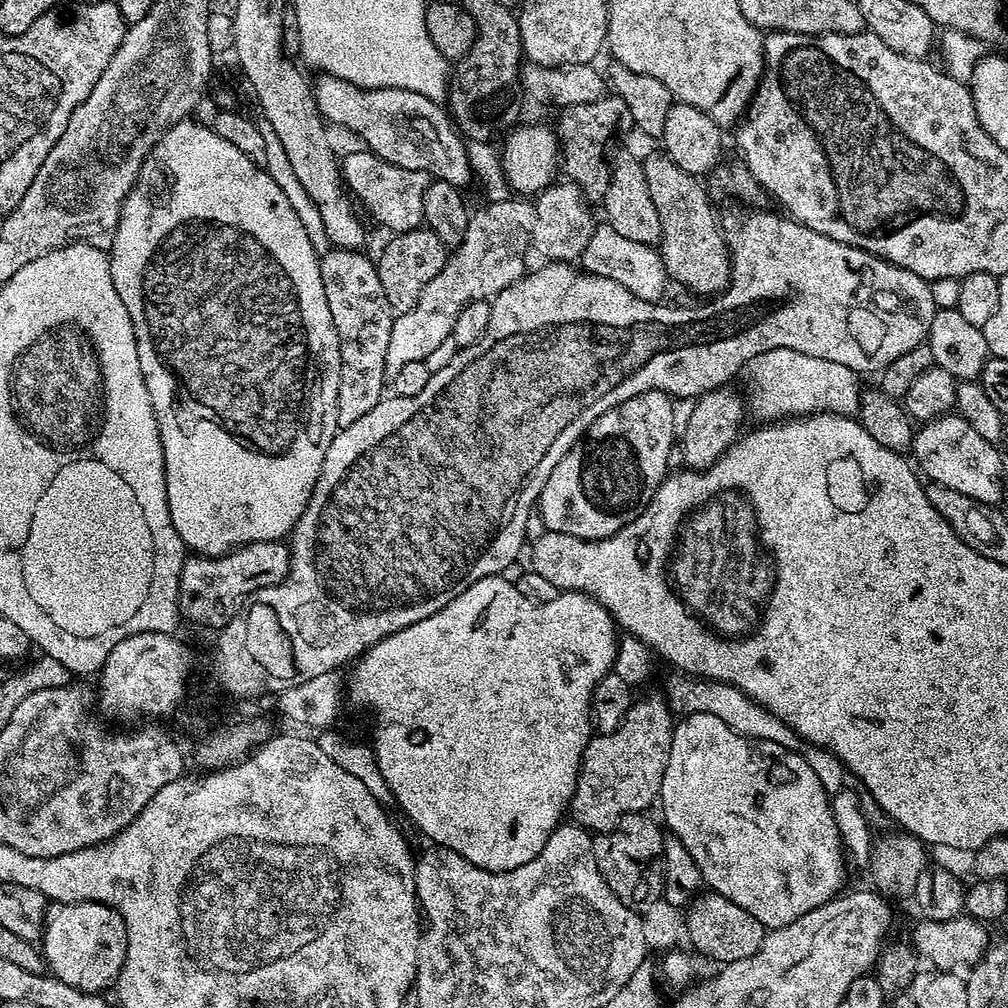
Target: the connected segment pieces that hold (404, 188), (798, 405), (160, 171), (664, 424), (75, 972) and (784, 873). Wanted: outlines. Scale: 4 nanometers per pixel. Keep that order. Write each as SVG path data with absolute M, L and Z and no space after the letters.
M361 150L343 157L342 175L355 199L364 203L363 211L368 211L378 223L385 224L389 233L409 232L424 224L424 199L430 178L422 170L406 170Z
M766 350L766 354L758 354L746 366L748 376L748 396L746 392L746 408L757 416L760 422L779 422L789 418L803 418L817 412L834 412L837 416L852 416L859 413L861 377L854 370L841 366L839 362L830 362L826 358L810 358L810 354L798 354L798 350Z
M185 118L165 132L163 138L152 148L152 153L144 159L136 184L130 190L122 208L116 237L110 249L110 278L114 278L114 290L118 290L118 298L122 298L122 306L126 306L126 314L130 314L130 322L134 326L134 338L138 346L138 362L142 366L142 378L146 382L146 390L150 402L156 411L156 425L160 428L160 441L164 455L164 477L166 478L166 498L170 510L170 522L174 522L174 530L182 538L185 549L198 556L225 556L234 548L243 544L266 542L267 540L283 541L292 531L292 527L302 518L306 506L310 502L310 494L318 482L318 474L322 470L322 462L326 458L326 450L330 450L330 442L338 431L338 378L340 377L340 339L334 330L334 318L330 318L330 306L326 306L326 290L322 290L322 274L320 273L320 256L310 246L310 237L302 227L298 214L294 214L294 206L286 194L282 194L282 186L270 178L266 171L253 157L243 153L232 145L226 138L220 137L206 123L195 124L192 118Z
M665 392L638 394L614 406L590 425L579 442L565 454L562 462L554 466L550 478L546 478L538 507L547 531L570 534L583 540L604 540L640 517L670 472L668 459L672 452L674 456L672 436L677 435L672 401L673 397L667 396Z
M81 900L74 904L49 903L48 913L44 916L44 934L42 951L47 971L56 976L66 986L74 986L83 992L103 993L103 988L111 989L126 958L126 926L124 919L116 913L115 908L107 908L90 900Z
M690 714L689 716L677 719L673 730L673 745L670 747L670 758L666 762L665 774L662 777L662 786L658 799L658 807L659 806L661 810L664 811L665 821L663 820L663 823L666 825L666 828L666 823L668 823L667 831L671 833L671 835L679 838L682 842L682 846L686 846L686 850L690 850L690 858L694 858L694 862L698 862L698 870L700 871L701 881L703 881L703 883L707 885L711 891L722 894L722 898L730 898L730 902L734 902L734 906L742 906L742 910L746 910L746 914L750 914L754 918L758 918L758 922L766 930L781 928L790 922L794 922L794 918L802 918L802 914L810 914L810 910L814 910L818 906L822 906L828 900L833 899L833 897L835 897L837 893L843 889L840 887L844 884L844 860L846 864L846 856L842 851L838 828L834 826L834 814L832 813L830 797L826 790L822 790L822 782L818 782L817 776L814 775L814 770L810 770L810 766L806 763L806 761L804 761L804 758L800 755L799 751L790 748L783 748L782 746L778 746L769 740L752 740L749 736L738 734L730 726L726 726L726 722L722 722L722 718L718 718L714 714Z

